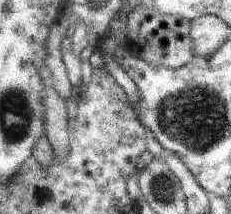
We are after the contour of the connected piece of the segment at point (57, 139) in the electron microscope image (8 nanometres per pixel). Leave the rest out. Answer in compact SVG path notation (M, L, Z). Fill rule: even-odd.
M49 87L45 104L48 106L47 135L59 157L71 154L72 134L69 127L69 112L67 112L67 99L61 96L55 87Z

